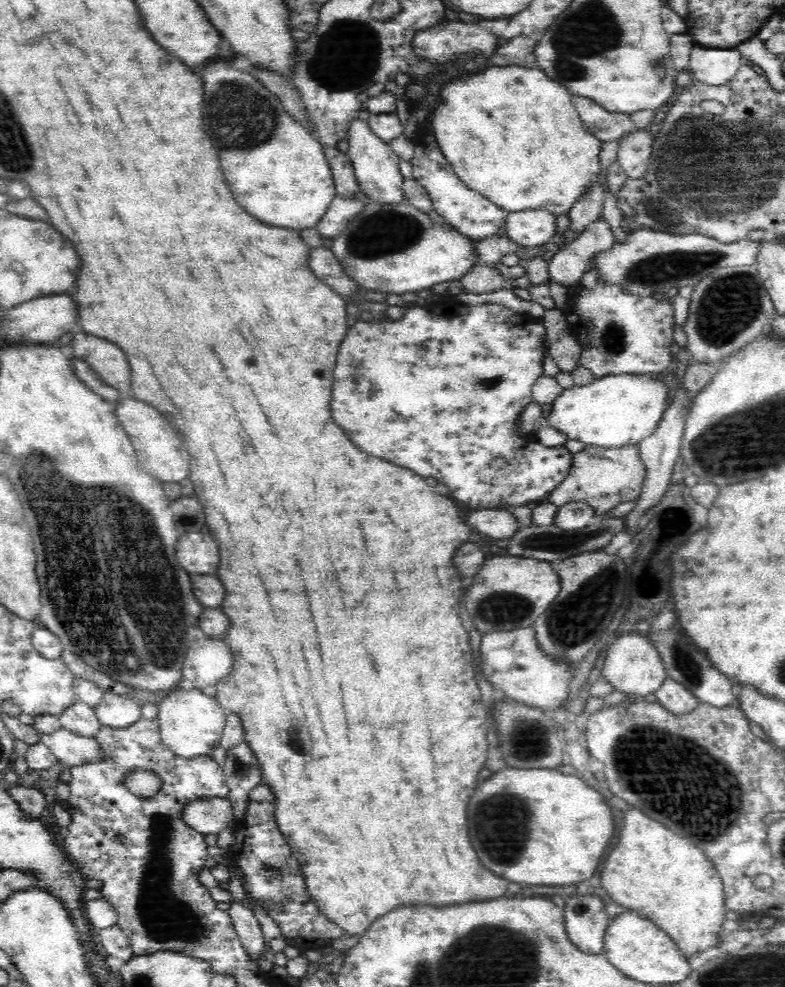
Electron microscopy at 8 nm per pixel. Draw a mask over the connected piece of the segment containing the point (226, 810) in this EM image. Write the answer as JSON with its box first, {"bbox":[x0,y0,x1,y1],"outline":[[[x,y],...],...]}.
{"bbox":[184,799,234,835],"outline":[[[200,799],[189,803],[184,819],[186,824],[203,835],[218,834],[234,821],[228,799]]]}

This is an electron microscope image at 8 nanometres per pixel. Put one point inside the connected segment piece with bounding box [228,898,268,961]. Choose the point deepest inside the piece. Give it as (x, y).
(248, 929)

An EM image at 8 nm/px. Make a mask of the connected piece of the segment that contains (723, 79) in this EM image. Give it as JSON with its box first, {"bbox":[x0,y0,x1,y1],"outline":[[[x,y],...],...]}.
{"bbox":[688,45,744,86],"outline":[[[696,45],[693,47],[688,71],[696,81],[719,86],[730,82],[744,64],[744,57],[737,48],[716,48]]]}

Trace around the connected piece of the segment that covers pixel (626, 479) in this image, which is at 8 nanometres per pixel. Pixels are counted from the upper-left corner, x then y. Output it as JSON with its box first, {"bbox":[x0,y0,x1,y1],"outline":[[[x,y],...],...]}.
{"bbox":[549,445,647,517],"outline":[[[588,445],[585,450],[574,453],[573,460],[568,476],[549,497],[550,504],[560,508],[570,502],[585,501],[594,509],[594,516],[600,517],[619,504],[636,502],[639,498],[647,469],[640,459],[638,446],[604,448]]]}

